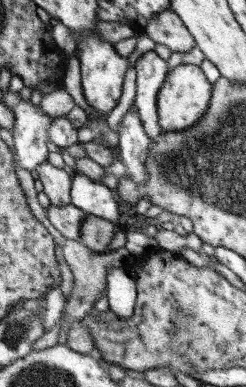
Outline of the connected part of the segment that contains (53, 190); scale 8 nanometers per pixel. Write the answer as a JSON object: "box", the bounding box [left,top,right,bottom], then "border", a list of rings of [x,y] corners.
{"box":[37,163,71,207],"border":[[[41,163],[37,169],[37,177],[43,183],[43,193],[47,195],[51,205],[65,207],[71,205],[71,175],[63,169],[51,167],[51,163]]]}

